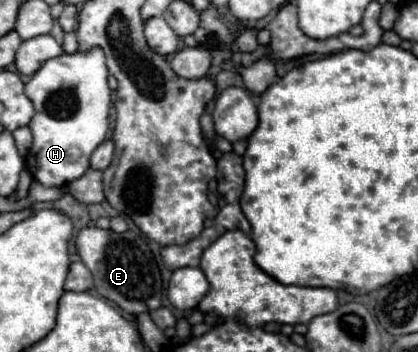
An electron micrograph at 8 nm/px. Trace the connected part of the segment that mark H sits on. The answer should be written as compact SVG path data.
M101 47L89 51L63 53L49 59L25 85L25 95L35 107L35 115L29 121L33 133L33 145L25 157L27 169L45 187L65 187L79 179L87 167L89 157L99 143L105 141L109 129L111 89L107 85L107 65Z

